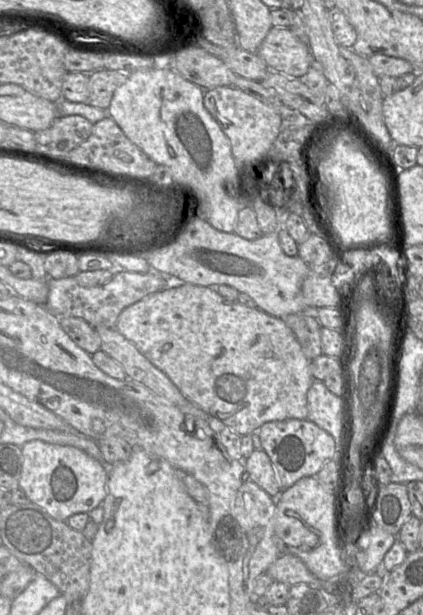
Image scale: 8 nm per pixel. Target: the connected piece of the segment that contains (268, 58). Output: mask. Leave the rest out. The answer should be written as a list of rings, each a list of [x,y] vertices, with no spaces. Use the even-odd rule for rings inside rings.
[[[273,26],[261,43],[257,55],[274,70],[303,79],[314,61],[308,44],[288,27]]]

